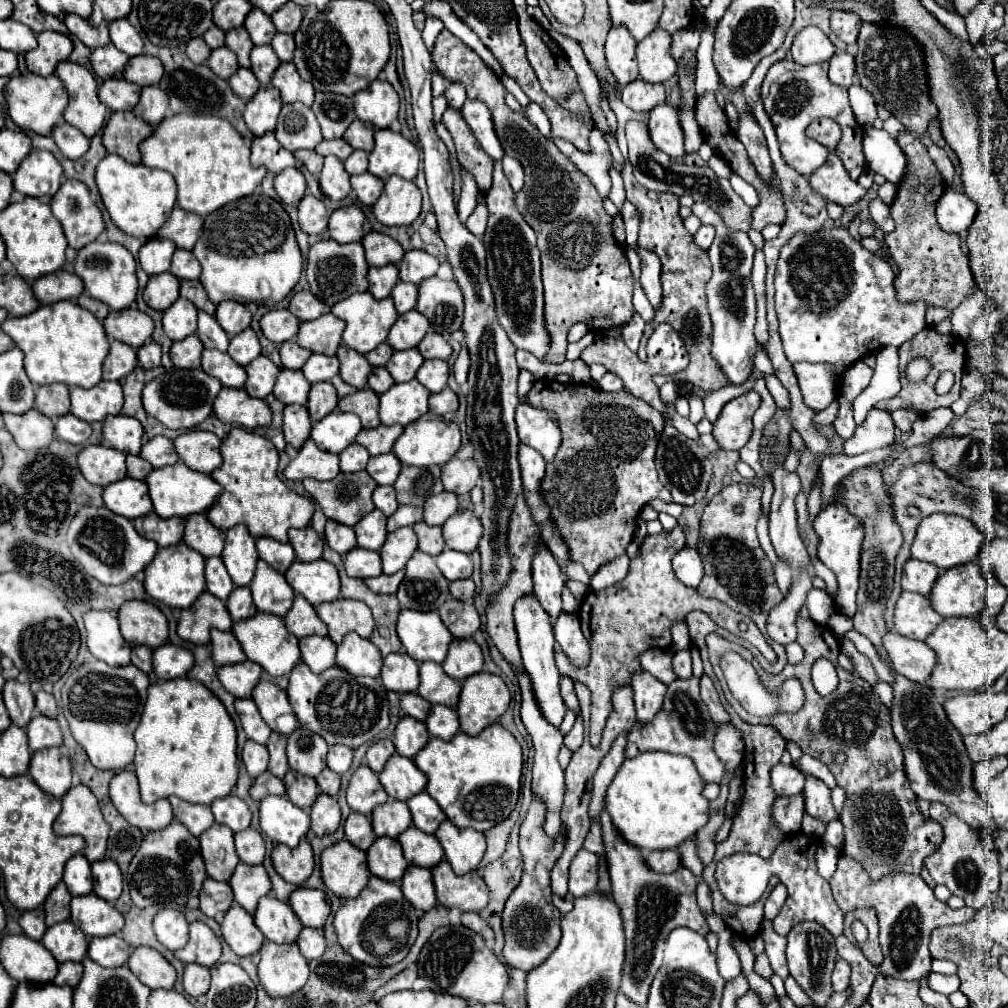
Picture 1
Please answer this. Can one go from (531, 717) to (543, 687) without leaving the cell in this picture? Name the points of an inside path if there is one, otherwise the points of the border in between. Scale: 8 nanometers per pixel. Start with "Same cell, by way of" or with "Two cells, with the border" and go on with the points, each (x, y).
Two cells, with the border (523, 670), (526, 670), (530, 676), (536, 701), (544, 717), (554, 727), (559, 728)

